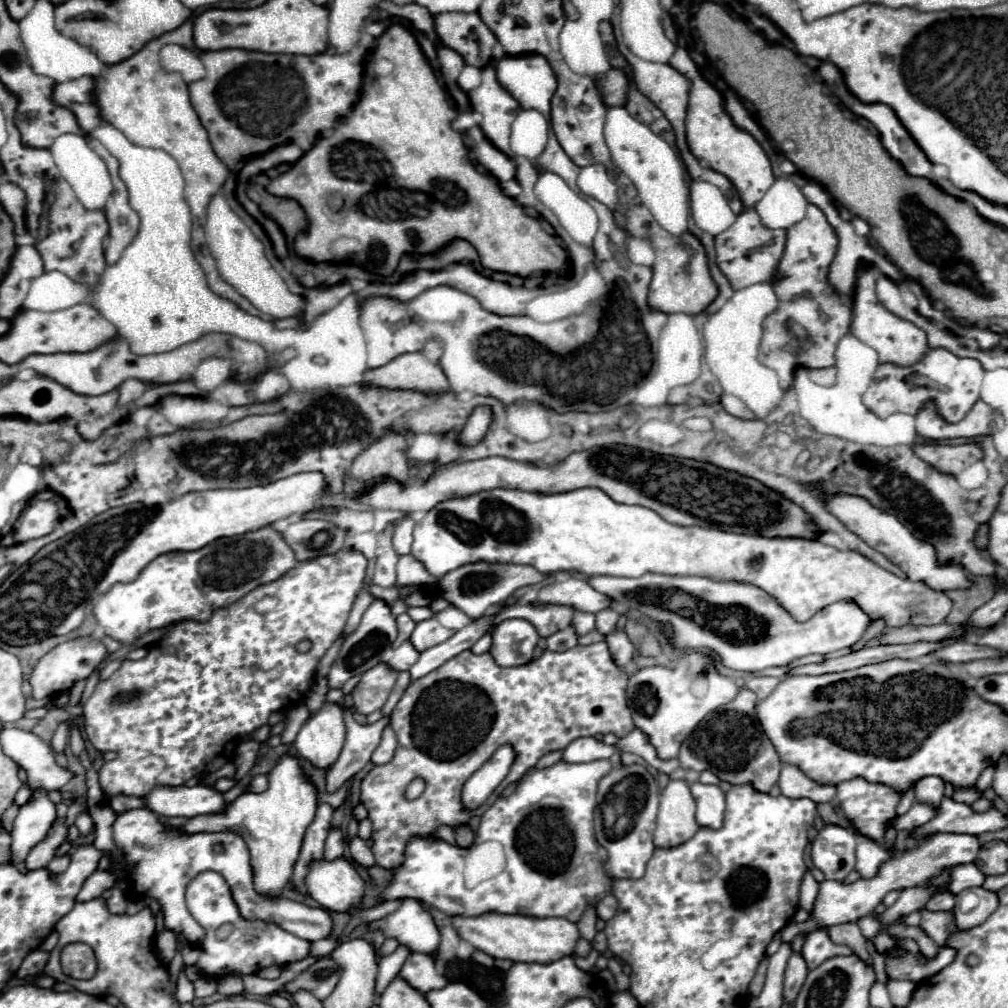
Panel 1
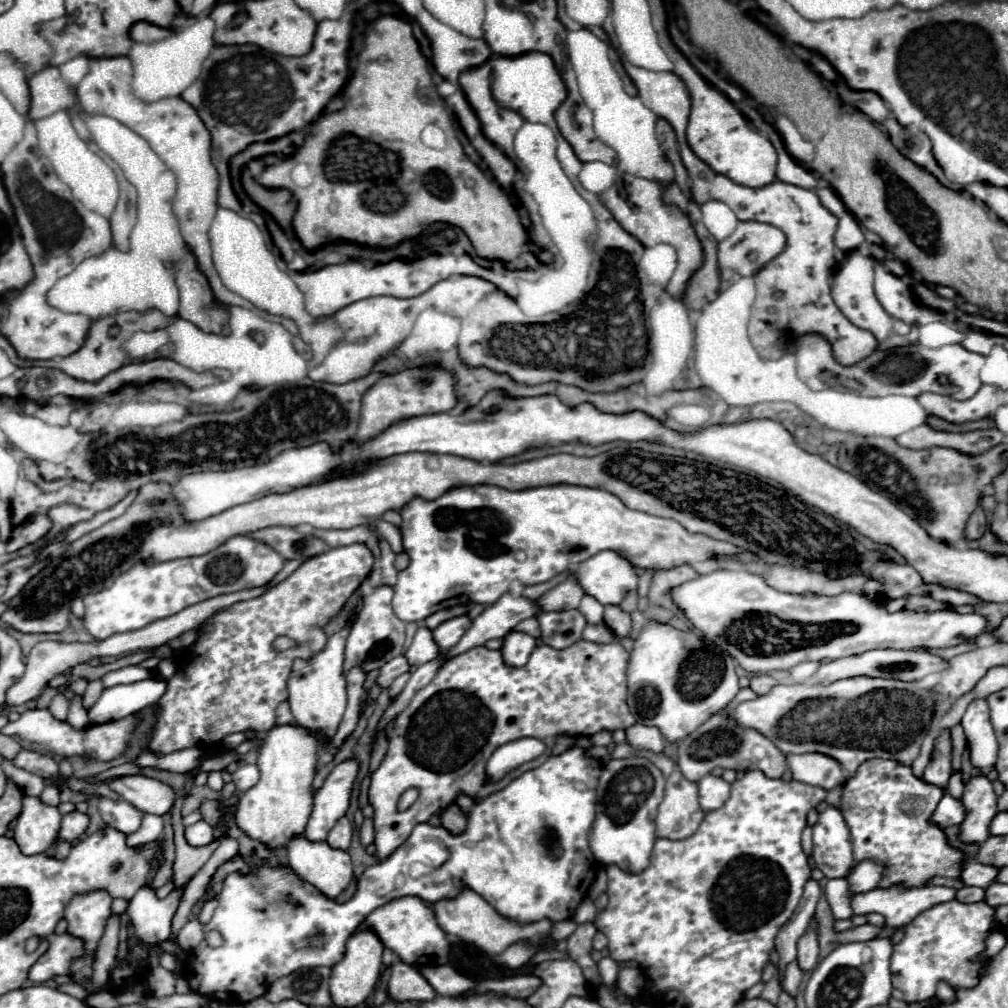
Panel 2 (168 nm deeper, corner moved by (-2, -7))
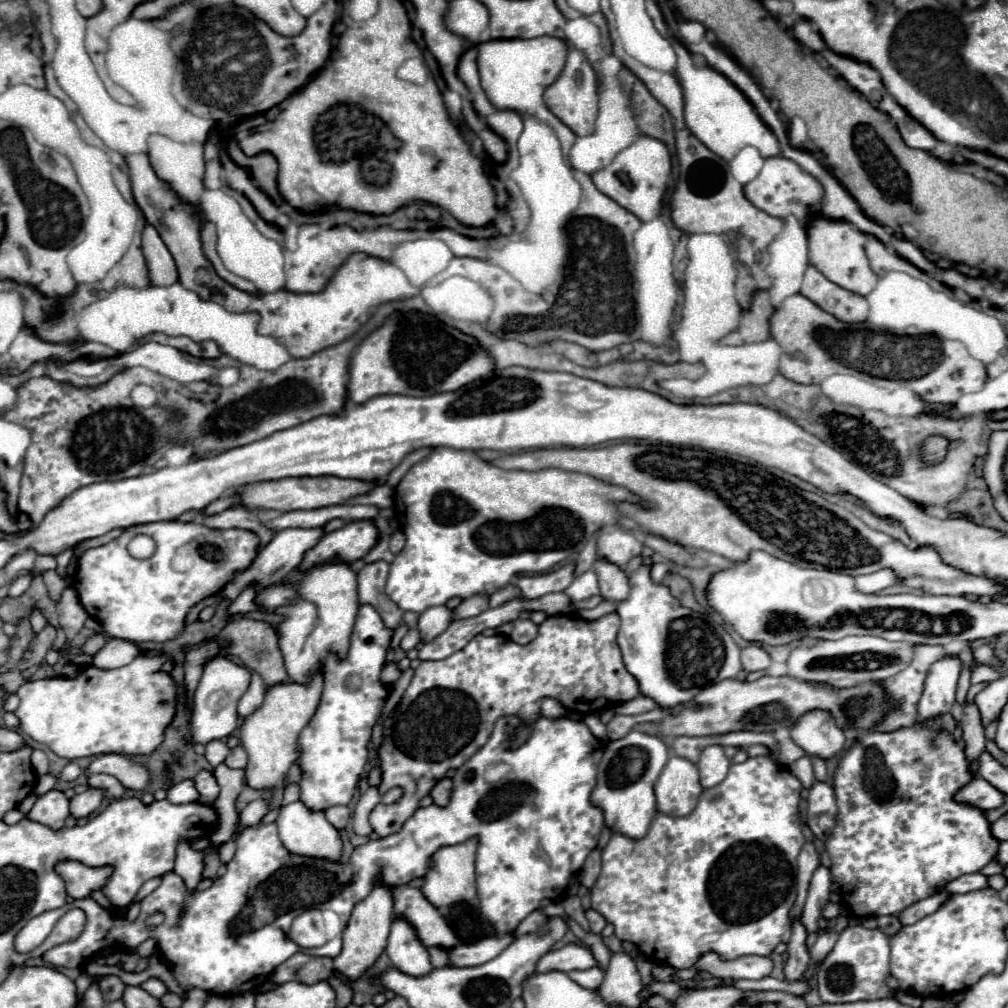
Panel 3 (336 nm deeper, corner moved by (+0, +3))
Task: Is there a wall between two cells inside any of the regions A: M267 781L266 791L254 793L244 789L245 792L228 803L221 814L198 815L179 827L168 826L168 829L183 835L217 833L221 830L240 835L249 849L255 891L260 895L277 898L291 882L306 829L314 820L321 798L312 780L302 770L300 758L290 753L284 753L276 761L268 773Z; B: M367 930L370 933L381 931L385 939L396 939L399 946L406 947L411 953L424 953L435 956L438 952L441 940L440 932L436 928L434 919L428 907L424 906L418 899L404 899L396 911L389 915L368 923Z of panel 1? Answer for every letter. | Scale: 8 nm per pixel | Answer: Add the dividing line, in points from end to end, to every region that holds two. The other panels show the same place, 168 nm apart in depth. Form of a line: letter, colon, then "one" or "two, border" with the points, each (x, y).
A: one
B: one

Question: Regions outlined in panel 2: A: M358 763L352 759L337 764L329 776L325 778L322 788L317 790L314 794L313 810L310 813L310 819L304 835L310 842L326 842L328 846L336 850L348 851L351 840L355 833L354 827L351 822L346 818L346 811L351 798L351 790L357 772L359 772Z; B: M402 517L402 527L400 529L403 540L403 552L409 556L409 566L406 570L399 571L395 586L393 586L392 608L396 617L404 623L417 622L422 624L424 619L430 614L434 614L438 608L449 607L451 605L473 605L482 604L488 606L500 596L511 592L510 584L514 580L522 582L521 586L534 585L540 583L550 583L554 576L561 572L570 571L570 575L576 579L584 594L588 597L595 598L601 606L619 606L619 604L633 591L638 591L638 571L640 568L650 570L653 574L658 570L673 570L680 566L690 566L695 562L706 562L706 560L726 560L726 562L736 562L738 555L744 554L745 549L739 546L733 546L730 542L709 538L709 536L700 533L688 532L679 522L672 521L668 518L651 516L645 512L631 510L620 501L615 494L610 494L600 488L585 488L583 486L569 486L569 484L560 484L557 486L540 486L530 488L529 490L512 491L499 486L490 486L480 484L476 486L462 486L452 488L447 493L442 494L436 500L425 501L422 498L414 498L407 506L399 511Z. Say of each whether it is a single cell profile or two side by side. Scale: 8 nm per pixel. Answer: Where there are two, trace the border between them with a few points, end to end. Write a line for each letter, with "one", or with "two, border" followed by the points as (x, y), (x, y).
A: two, border (344, 816), (342, 815), (333, 824), (325, 837), (325, 841)
B: two, border (569, 570), (580, 561), (604, 550), (615, 551), (638, 570)

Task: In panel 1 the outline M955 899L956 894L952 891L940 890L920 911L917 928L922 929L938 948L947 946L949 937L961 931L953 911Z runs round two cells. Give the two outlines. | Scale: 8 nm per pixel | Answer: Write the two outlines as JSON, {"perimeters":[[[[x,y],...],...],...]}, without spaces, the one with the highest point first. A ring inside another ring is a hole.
{"perimeters":[[[[940,890],[934,895],[933,899],[926,904],[925,908],[929,911],[946,911],[953,910],[955,904],[956,894],[952,891]]],[[[922,908],[920,915],[920,924],[917,928],[922,929],[938,948],[947,946],[949,937],[961,931],[956,925],[953,910],[929,911]]]]}

